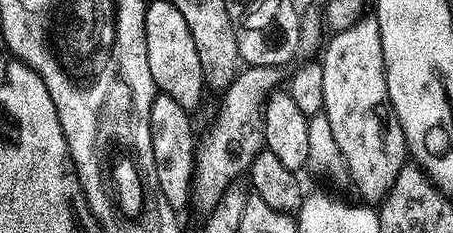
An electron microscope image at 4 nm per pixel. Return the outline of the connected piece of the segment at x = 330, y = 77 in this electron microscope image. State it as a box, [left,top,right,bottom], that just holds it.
[320,16,407,203]

